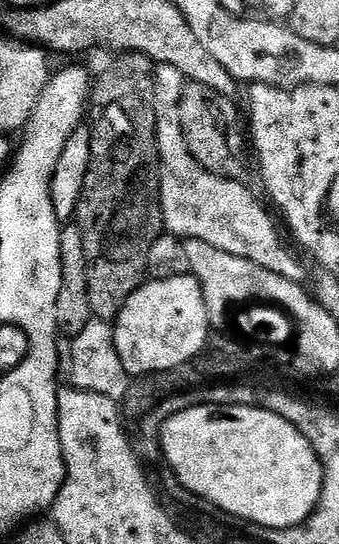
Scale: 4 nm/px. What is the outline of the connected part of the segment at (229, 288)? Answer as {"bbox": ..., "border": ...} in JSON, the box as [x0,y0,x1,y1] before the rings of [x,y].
{"bbox":[184,240,311,311],"border":[[[192,240],[184,243],[188,257],[189,272],[197,279],[199,285],[206,285],[206,295],[210,309],[224,311],[224,305],[230,301],[254,299],[254,297],[275,297],[278,301],[287,301],[294,309],[306,309],[306,298],[311,294],[298,283],[282,283],[282,279],[259,264],[252,263],[240,256],[222,252],[203,241]]]}

